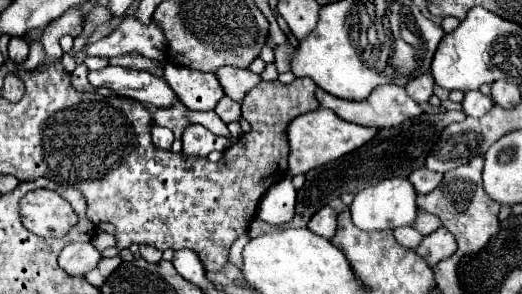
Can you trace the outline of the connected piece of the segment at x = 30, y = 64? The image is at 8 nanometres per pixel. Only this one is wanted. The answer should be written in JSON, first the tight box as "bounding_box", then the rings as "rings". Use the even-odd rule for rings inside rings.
{"bounding_box":[18,40,44,70],"rings":[[[35,40],[30,44],[29,58],[18,66],[24,68],[24,70],[33,70],[43,61],[44,55],[42,44]]]}

